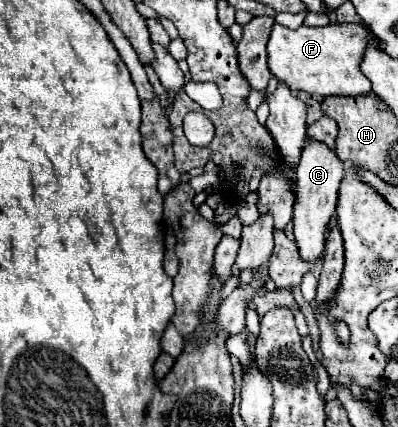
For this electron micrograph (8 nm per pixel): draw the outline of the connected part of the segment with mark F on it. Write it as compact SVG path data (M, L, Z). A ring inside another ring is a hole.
M274 24L270 44L268 44L268 54L270 54L270 72L284 84L288 84L292 90L304 90L308 94L318 94L318 96L368 96L372 94L372 84L370 80L362 74L360 64L366 54L366 44L374 44L380 48L380 40L362 24L328 24L322 28L310 28L310 26L300 26L298 30L290 30L282 24Z

